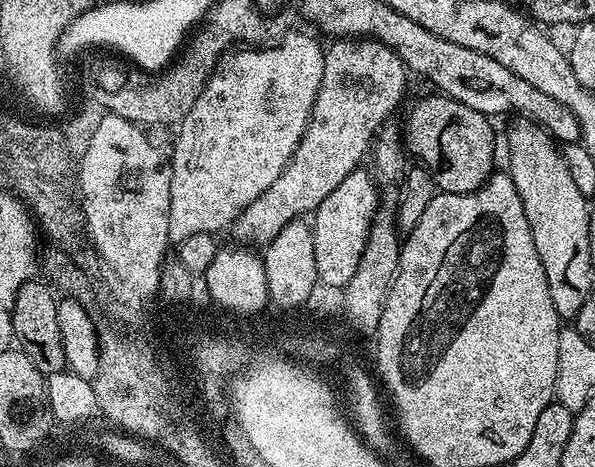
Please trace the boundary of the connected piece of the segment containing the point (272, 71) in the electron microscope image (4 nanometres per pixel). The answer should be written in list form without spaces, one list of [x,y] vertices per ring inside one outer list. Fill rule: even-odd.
[[[298,30],[288,31],[279,42],[266,47],[238,48],[220,58],[215,72],[176,130],[178,136],[168,162],[171,178],[167,236],[171,245],[180,245],[187,236],[214,234],[229,227],[237,215],[274,184],[308,126],[324,67],[323,45]]]

